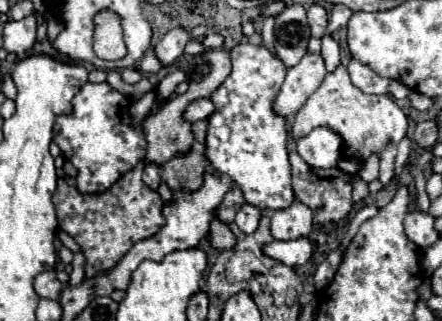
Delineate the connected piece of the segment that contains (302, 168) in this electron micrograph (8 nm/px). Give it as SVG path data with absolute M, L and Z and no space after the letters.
M295 151L289 153L289 161L291 161L291 167L293 167L293 191L295 191L295 199L303 201L305 205L311 205L317 223L339 221L339 219L347 217L347 213L353 207L351 183L347 181L349 179L347 173L343 173L341 169L311 169Z

